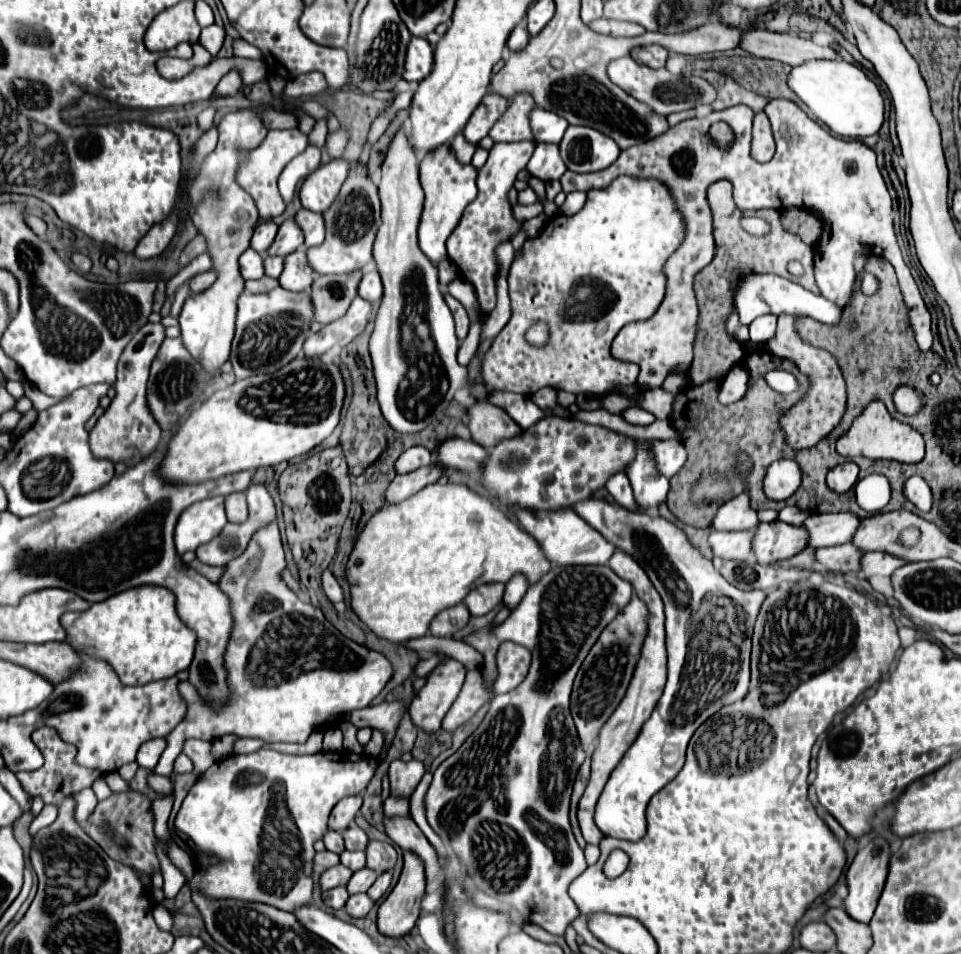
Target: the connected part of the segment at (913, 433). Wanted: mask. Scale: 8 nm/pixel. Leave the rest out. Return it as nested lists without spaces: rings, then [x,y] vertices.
[[[882,402],[868,404],[868,410],[862,412],[850,430],[840,436],[836,442],[836,452],[844,458],[866,456],[870,460],[898,460],[904,464],[920,462],[925,456],[925,442],[923,436],[911,426],[892,418]]]

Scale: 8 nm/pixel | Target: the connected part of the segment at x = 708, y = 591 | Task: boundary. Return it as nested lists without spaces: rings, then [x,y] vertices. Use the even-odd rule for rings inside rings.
[[[596,498],[580,500],[572,510],[608,542],[636,558],[664,600],[668,682],[652,716],[644,722],[638,738],[610,774],[594,816],[594,822],[604,836],[636,842],[646,834],[644,812],[648,800],[684,766],[686,746],[694,730],[722,706],[746,696],[750,682],[752,626],[766,594],[762,590],[742,592],[728,584],[722,574],[714,570],[712,562],[690,546],[686,534],[660,516],[630,512],[618,504]],[[716,598],[728,598],[736,604],[734,626],[720,628],[720,622],[710,622],[710,618],[706,618],[704,610],[716,608],[720,602]]]

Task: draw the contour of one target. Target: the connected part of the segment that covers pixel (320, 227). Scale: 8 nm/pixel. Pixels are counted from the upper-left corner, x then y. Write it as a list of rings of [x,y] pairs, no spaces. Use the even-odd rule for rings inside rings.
[[[300,208],[298,214],[294,216],[294,220],[298,222],[298,226],[302,228],[304,236],[306,236],[306,242],[304,246],[310,248],[310,246],[320,246],[324,242],[324,218],[322,214],[316,214],[316,212],[310,212],[306,208]]]

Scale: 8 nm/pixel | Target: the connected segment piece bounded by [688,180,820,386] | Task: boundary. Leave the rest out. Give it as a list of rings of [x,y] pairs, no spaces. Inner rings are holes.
[[[718,180],[714,182],[710,188],[708,188],[708,204],[710,204],[710,210],[712,210],[712,216],[714,216],[714,240],[716,240],[716,256],[714,260],[702,268],[696,278],[694,278],[694,288],[696,288],[696,298],[698,298],[698,306],[700,306],[700,324],[698,324],[698,336],[696,336],[696,352],[694,352],[694,362],[692,362],[692,368],[688,372],[688,382],[690,386],[700,386],[708,380],[722,380],[730,368],[732,368],[732,336],[728,336],[726,328],[724,328],[724,320],[728,320],[728,312],[734,308],[734,296],[736,296],[736,288],[738,288],[738,278],[746,276],[746,274],[778,274],[782,278],[788,278],[796,284],[802,284],[806,290],[814,292],[814,294],[820,294],[816,282],[814,282],[814,264],[812,264],[812,248],[808,244],[802,242],[800,236],[792,234],[792,232],[786,232],[782,228],[782,220],[780,220],[780,212],[778,210],[740,210],[736,204],[734,204],[734,198],[732,198],[732,184],[728,180]],[[746,216],[758,216],[762,220],[766,220],[770,224],[770,232],[764,234],[764,236],[754,236],[754,234],[748,234],[742,226],[740,226],[740,220],[746,218]],[[790,260],[800,260],[806,268],[806,276],[804,278],[794,278],[788,270],[786,270],[786,264]]]

